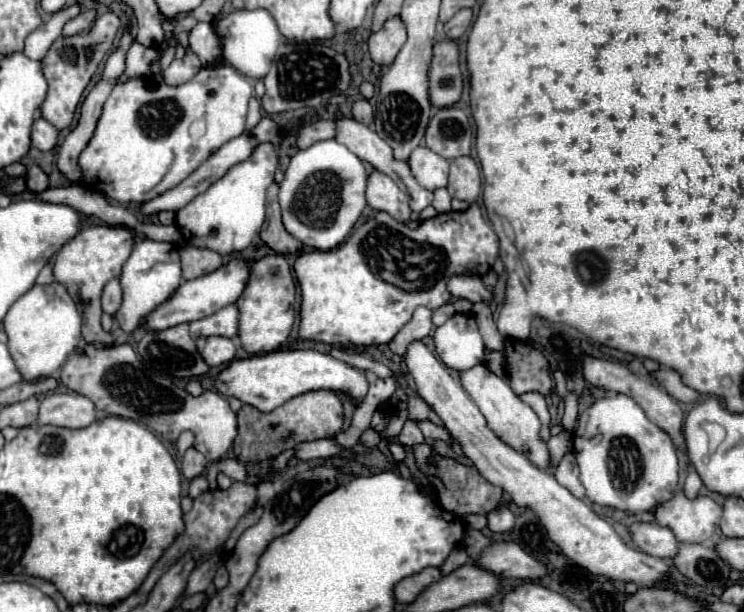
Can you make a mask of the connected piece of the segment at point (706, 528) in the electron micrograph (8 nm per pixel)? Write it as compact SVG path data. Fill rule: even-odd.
M683 489L675 491L675 497L661 503L655 509L655 521L669 527L677 541L705 543L713 535L721 519L721 505L711 497L699 495L689 499Z

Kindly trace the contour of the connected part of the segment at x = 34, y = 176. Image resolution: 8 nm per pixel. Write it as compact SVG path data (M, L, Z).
M33 165L27 169L27 175L25 175L25 183L27 183L27 189L33 191L33 193L41 193L49 187L49 179L47 175L41 171L41 167Z

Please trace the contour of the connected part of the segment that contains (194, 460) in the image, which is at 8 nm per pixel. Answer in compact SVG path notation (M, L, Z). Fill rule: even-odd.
M187 449L185 457L183 457L183 463L181 463L181 473L187 477L187 479L195 479L199 475L203 475L207 469L207 459L197 451L197 449Z

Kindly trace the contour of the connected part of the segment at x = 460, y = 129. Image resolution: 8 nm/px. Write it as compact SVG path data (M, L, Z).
M455 107L441 109L429 121L425 135L427 147L445 159L457 159L461 155L469 155L471 139L473 131L469 117Z

